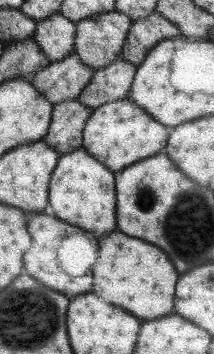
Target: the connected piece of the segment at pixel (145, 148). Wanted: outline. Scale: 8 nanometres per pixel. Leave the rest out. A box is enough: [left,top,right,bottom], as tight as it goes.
[82,98,168,173]

